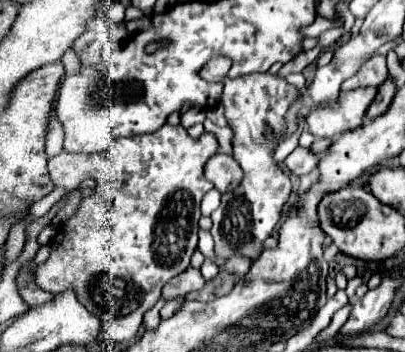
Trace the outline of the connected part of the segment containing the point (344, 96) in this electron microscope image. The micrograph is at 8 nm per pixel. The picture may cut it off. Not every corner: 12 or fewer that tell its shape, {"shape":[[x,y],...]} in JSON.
{"shape":[[374,87],[342,91],[339,100],[306,117],[318,139],[356,129]]}

